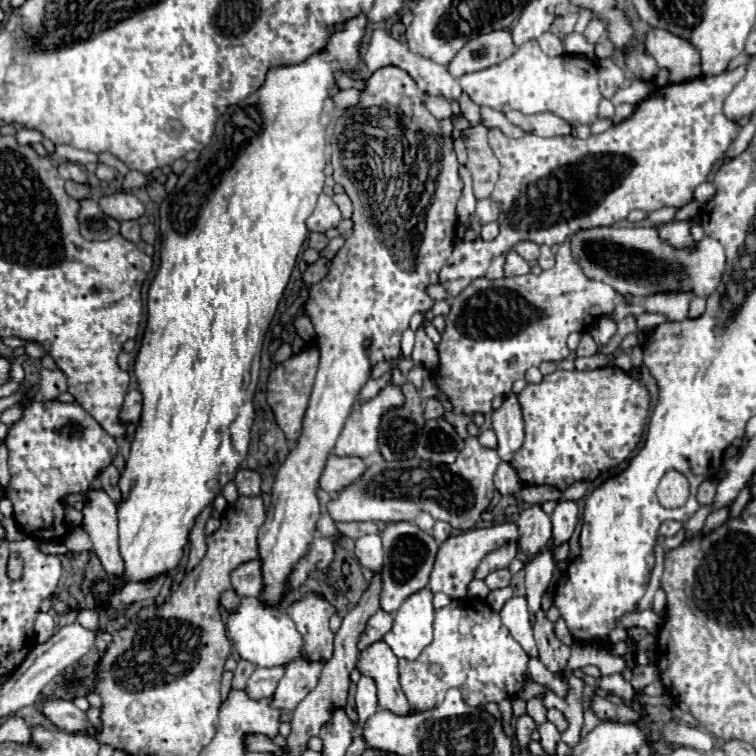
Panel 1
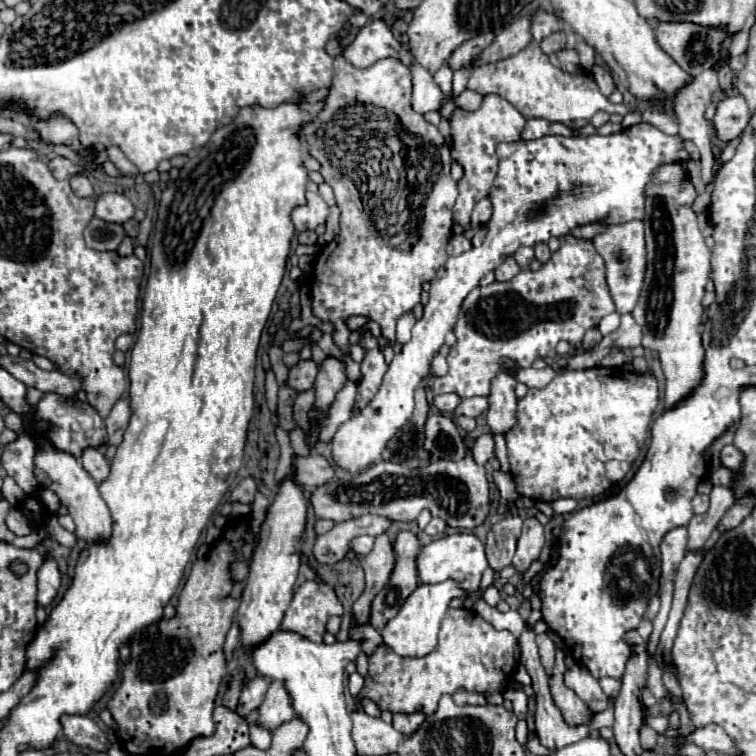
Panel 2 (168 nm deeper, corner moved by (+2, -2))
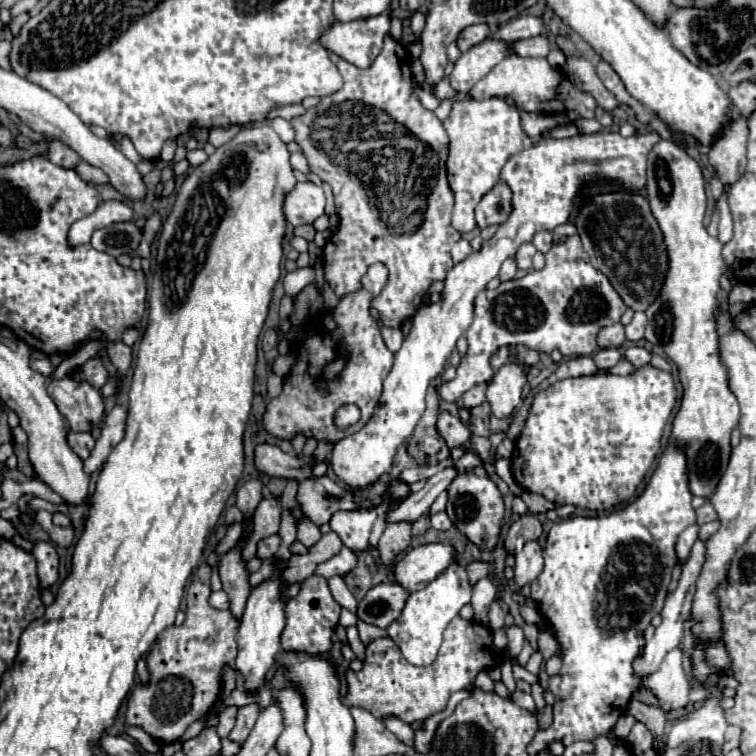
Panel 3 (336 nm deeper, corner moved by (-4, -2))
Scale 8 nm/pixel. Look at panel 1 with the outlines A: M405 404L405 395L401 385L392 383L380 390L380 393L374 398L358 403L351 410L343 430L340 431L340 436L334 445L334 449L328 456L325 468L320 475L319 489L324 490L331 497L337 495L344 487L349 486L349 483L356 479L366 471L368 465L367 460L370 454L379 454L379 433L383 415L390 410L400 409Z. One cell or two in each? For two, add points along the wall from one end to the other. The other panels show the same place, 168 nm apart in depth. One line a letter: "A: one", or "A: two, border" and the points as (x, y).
A: two, border (331, 452), (340, 456), (357, 456), (366, 460)

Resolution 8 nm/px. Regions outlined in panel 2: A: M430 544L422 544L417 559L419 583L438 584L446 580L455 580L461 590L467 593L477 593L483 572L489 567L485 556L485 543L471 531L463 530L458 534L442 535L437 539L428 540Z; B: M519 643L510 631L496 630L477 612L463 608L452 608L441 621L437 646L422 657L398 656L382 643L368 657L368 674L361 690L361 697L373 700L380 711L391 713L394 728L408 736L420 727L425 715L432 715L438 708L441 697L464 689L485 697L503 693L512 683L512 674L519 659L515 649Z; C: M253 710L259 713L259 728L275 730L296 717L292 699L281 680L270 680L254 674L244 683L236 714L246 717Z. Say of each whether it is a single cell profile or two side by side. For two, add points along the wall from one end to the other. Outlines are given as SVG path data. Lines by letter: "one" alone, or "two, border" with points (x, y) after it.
A: one
B: two, border (391, 713), (398, 711), (403, 713), (421, 711), (425, 714)
C: two, border (270, 680), (265, 697), (257, 709)

